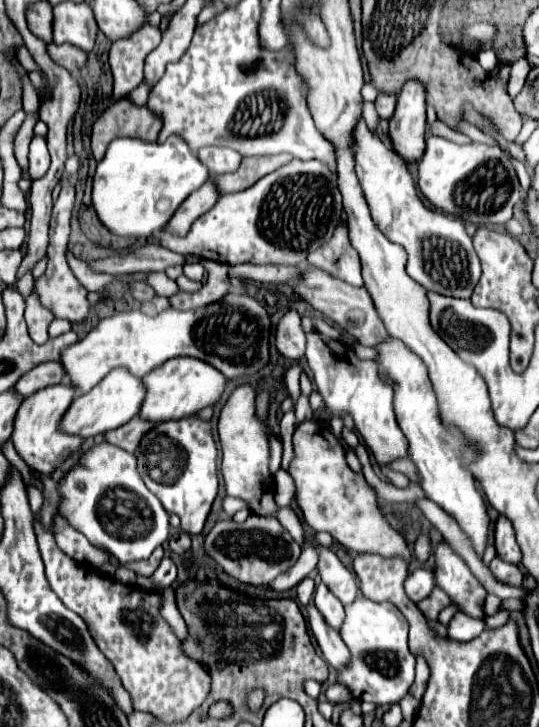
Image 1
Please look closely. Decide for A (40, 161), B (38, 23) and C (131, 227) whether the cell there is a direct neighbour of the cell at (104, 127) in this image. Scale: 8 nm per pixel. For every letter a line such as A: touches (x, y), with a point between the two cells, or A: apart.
A: apart
B: apart
C: touches (126, 136)

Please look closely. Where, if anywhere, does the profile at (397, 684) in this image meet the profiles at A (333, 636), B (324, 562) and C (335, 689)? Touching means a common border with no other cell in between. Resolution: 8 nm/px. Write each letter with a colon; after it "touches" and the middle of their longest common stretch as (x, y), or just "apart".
A: touches (348, 653)
B: touches (352, 600)
C: touches (348, 689)

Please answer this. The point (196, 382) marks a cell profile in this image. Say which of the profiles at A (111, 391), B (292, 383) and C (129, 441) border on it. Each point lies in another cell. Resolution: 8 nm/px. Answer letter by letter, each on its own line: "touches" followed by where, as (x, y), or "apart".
A: touches (143, 397)
B: apart
C: touches (146, 420)

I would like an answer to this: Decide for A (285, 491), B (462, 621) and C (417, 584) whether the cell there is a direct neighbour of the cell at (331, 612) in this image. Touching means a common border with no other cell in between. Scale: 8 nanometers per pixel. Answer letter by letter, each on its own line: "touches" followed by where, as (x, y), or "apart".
A: apart
B: apart
C: apart

